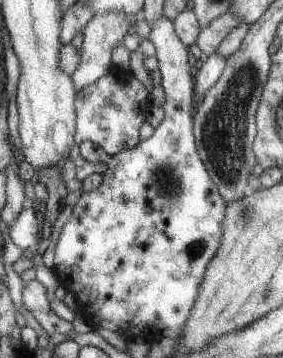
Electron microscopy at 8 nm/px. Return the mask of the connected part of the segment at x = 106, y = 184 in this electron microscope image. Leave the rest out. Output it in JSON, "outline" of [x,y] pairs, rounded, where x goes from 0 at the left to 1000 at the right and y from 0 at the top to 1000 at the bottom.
{"outline":[[[583,45],[555,47],[530,75],[527,115],[548,137],[548,159],[558,170],[558,196],[569,209],[569,243],[580,254],[583,282],[572,293],[580,324],[562,349],[548,355],[534,377],[484,405],[428,419],[378,450],[375,475],[357,486],[360,503],[346,522],[325,534],[293,536],[265,573],[254,575],[247,609],[230,617],[219,642],[201,662],[191,690],[191,737],[184,763],[198,785],[240,818],[244,835],[261,858],[283,860],[283,874],[311,908],[329,916],[367,919],[413,936],[435,939],[449,953],[473,947],[505,947],[516,955],[541,955],[572,941],[629,950],[643,939],[643,913],[668,885],[675,855],[700,827],[707,785],[728,754],[735,729],[756,715],[774,690],[777,662],[784,659],[784,612],[792,609],[795,564],[774,547],[767,520],[746,506],[700,422],[678,374],[675,288],[686,271],[686,218],[668,207],[668,170],[661,159],[664,134],[657,134],[618,98],[608,59]]]}

